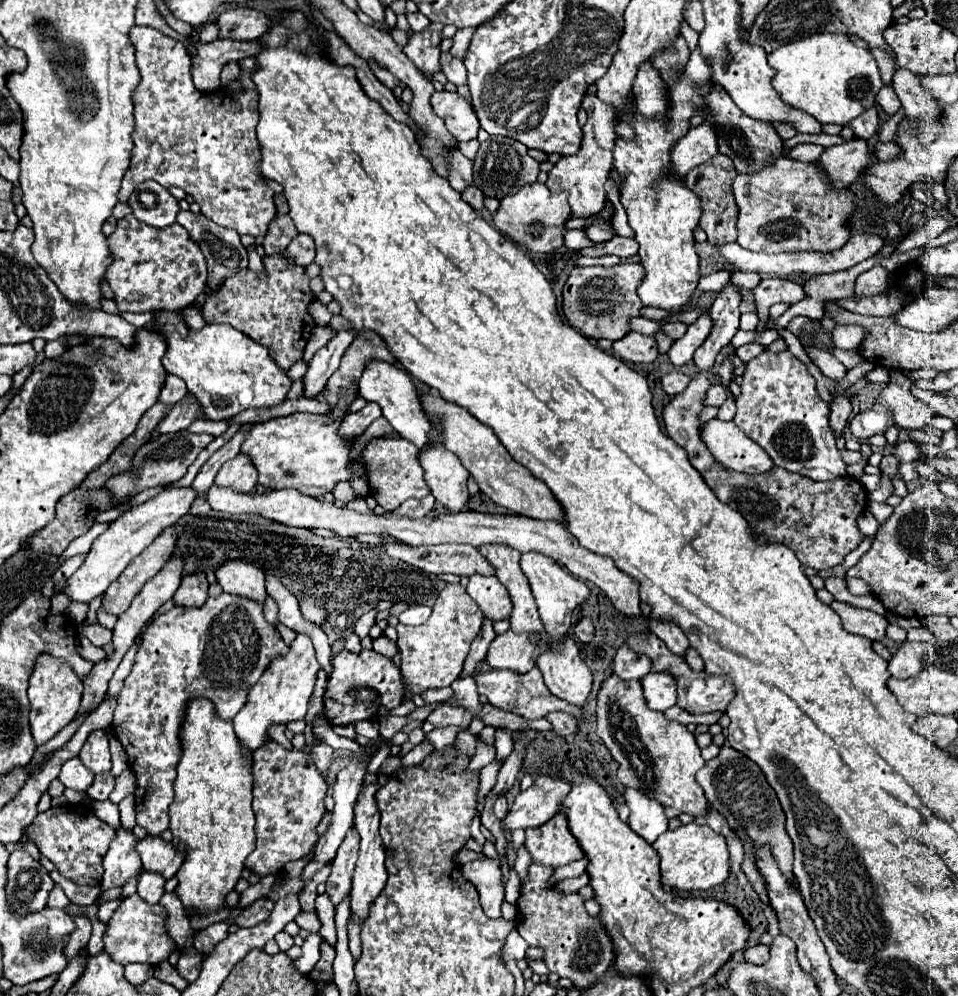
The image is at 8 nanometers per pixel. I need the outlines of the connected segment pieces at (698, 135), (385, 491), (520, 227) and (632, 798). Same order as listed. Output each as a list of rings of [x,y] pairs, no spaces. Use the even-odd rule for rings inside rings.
[[[706,122],[698,128],[690,128],[690,132],[678,140],[672,150],[672,172],[682,178],[690,168],[696,168],[700,162],[710,160],[718,154],[718,136],[712,122]]]
[[[376,438],[364,448],[364,460],[368,462],[368,482],[370,494],[376,502],[392,512],[408,498],[424,498],[430,494],[430,488],[424,482],[422,468],[418,464],[418,448],[404,438]]]
[[[534,182],[526,184],[526,188],[520,188],[514,196],[502,198],[498,212],[494,214],[494,224],[502,234],[512,238],[528,252],[552,252],[564,244],[568,218],[570,218],[568,194],[566,192],[552,194],[546,184]]]
[[[624,788],[624,798],[630,808],[630,828],[648,844],[668,830],[668,818],[664,814],[664,806],[658,800],[642,794],[636,788]]]

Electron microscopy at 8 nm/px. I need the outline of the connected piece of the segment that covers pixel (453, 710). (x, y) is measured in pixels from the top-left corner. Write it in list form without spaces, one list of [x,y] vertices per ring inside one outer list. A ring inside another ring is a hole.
[[[444,702],[438,708],[434,708],[426,720],[430,724],[434,724],[436,728],[444,728],[444,726],[468,728],[468,724],[472,720],[472,714],[466,708],[462,708],[462,706],[454,706],[454,704]]]

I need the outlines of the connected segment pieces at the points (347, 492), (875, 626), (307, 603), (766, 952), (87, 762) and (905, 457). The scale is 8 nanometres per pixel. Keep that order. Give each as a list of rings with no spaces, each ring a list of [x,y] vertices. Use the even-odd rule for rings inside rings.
[[[340,482],[336,488],[334,488],[334,498],[336,498],[336,504],[346,504],[350,500],[356,500],[360,494],[348,484],[348,482]]]
[[[836,600],[830,606],[842,618],[842,624],[848,632],[866,636],[868,640],[882,640],[886,636],[888,620],[884,616],[878,616],[874,612],[866,612],[860,608],[850,608],[850,604],[842,604]]]
[[[302,592],[302,598],[298,600],[300,602],[300,612],[306,620],[310,620],[312,624],[316,624],[318,628],[322,628],[322,624],[326,622],[326,608],[320,600],[316,600],[312,594],[308,592]]]
[[[758,944],[758,946],[744,950],[744,958],[754,962],[754,964],[764,964],[768,960],[768,956],[770,956],[770,948],[764,946],[764,944]]]
[[[102,730],[92,732],[88,736],[84,748],[80,750],[80,756],[78,758],[94,774],[108,772],[112,768],[112,762],[110,762],[110,750],[108,750],[108,738],[106,738],[106,734]]]
[[[908,440],[899,442],[892,452],[901,463],[917,460],[921,453],[917,442]]]

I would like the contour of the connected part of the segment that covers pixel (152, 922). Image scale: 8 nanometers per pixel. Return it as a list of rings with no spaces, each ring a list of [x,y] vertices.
[[[132,894],[120,904],[120,908],[110,918],[108,930],[104,934],[104,950],[110,952],[112,960],[124,966],[128,962],[146,962],[156,966],[158,962],[168,960],[168,956],[174,950],[178,950],[176,942],[168,936],[166,920],[168,920],[168,912],[164,906],[146,904],[146,900],[142,900],[138,894]]]

